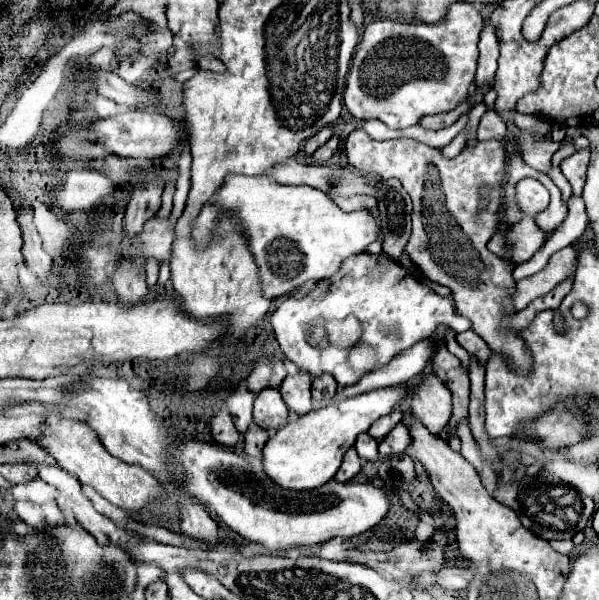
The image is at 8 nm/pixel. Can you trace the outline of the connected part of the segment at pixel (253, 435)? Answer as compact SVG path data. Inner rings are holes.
M250 424L250 428L246 430L244 434L244 452L248 456L254 456L254 458L260 458L260 452L268 440L268 432L262 430L258 424Z

